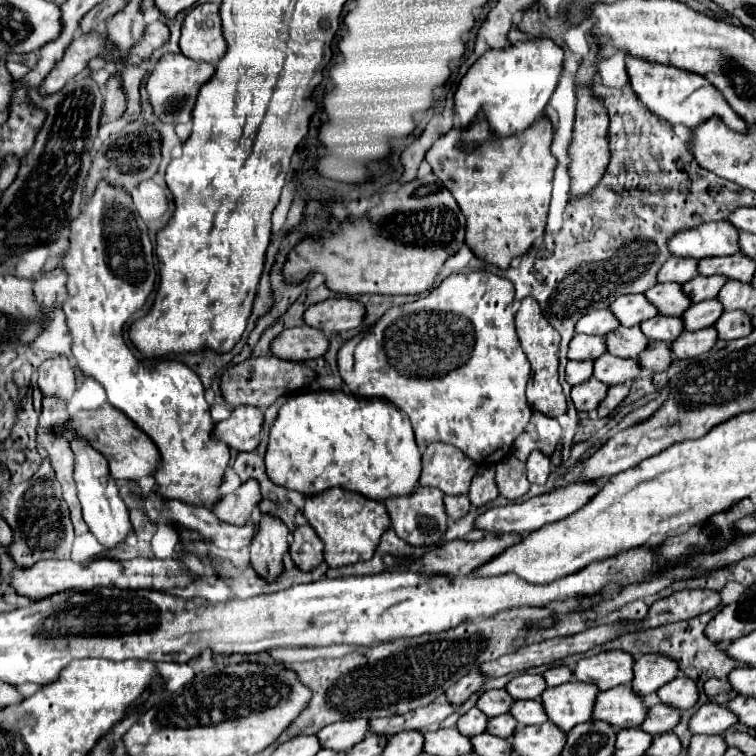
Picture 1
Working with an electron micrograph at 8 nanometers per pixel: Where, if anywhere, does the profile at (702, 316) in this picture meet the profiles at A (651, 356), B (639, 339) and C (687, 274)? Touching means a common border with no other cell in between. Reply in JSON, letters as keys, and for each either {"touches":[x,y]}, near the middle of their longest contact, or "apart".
{"A":"apart","B":"apart","C":"apart"}

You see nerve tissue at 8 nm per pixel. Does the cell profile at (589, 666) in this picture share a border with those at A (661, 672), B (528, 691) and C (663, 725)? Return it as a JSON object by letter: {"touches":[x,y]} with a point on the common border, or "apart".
{"A":{"touches":[632,672]},"B":"apart","C":"apart"}

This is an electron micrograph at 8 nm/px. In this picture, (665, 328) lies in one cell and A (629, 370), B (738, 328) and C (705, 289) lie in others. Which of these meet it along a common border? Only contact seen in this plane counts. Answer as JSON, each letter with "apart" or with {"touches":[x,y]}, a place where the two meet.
{"A":"apart","B":"apart","C":"apart"}

